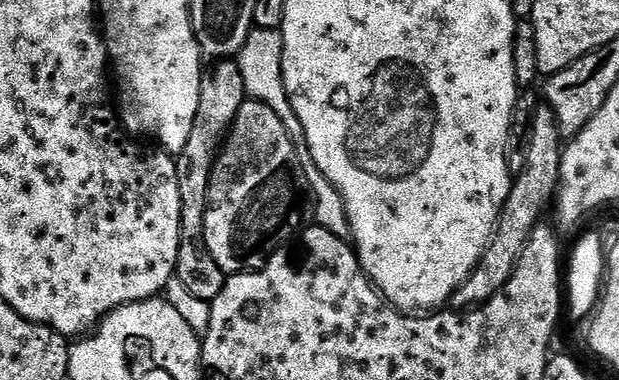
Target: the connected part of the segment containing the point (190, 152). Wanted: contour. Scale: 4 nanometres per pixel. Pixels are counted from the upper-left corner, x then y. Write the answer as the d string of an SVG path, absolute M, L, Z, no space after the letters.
M221 58L214 68L206 67L201 74L199 86L199 114L195 114L195 126L191 126L191 138L187 138L187 146L176 153L177 177L179 178L179 198L181 199L181 241L179 242L179 258L175 278L195 294L195 298L203 298L212 302L223 290L227 273L211 258L205 245L205 215L207 214L207 194L211 182L211 170L229 134L229 128L235 122L235 114L239 114L239 106L245 101L243 74L239 74L236 59Z

